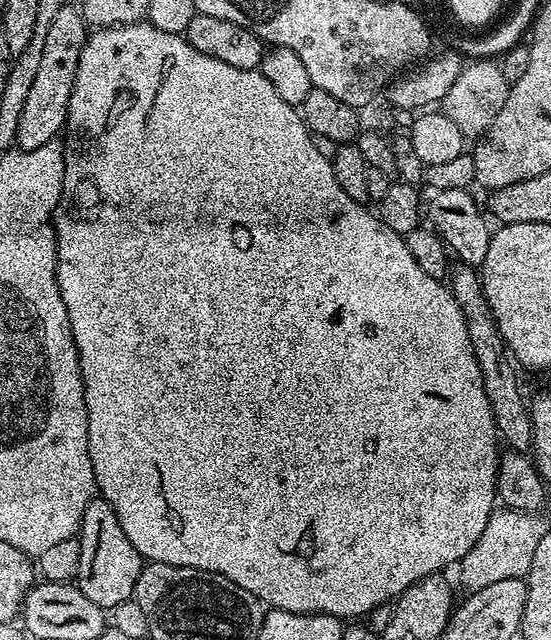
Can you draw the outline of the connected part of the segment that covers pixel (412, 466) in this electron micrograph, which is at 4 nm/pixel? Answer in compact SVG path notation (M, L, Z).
M141 20L141 21L137 21L137 22L135 22L135 24L134 24L134 25L108 25L108 26L106 26L106 27L99 27L99 28L96 28L96 29L95 29L95 30L94 30L94 32L92 32L92 33L91 33L91 34L90 34L90 36L88 36L88 38L87 38L87 42L86 42L86 43L85 43L85 47L84 47L84 48L83 48L83 50L82 50L82 51L81 51L81 59L80 59L80 60L79 60L79 62L78 62L78 63L77 63L77 79L76 79L76 80L75 80L75 82L74 82L74 83L73 83L73 91L72 91L72 92L71 92L71 94L70 94L70 95L69 95L69 111L68 111L68 112L67 112L67 124L66 124L66 126L65 126L65 132L64 132L64 133L63 133L63 134L62 134L62 137L61 137L61 140L62 140L62 142L63 142L63 162L64 162L64 163L65 163L65 179L64 179L64 180L63 180L63 190L62 190L62 191L61 191L61 199L60 199L60 200L59 200L59 205L58 205L58 206L57 206L57 208L55 208L55 216L54 216L54 218L53 218L53 224L54 224L54 226L55 226L55 250L56 250L56 251L57 251L57 259L58 259L58 260L59 260L59 262L58 262L58 263L57 263L57 287L58 287L58 288L59 288L59 294L60 294L60 295L61 295L61 299L62 299L62 300L63 300L63 302L64 302L64 303L65 303L65 311L69 311L69 327L70 327L70 328L71 328L71 330L72 330L72 331L73 331L73 343L74 343L74 344L75 344L75 346L76 346L76 347L77 347L77 355L78 355L78 356L79 356L79 366L80 366L80 367L81 367L81 379L82 379L82 380L83 380L83 390L84 390L84 391L85 391L85 411L86 411L86 412L87 412L87 422L88 422L88 423L89 423L89 459L90 459L90 460L91 460L91 462L92 462L92 463L93 463L93 475L94 475L94 476L95 476L95 487L96 487L96 490L97 490L97 493L98 493L98 496L100 496L100 497L104 497L104 498L105 498L105 499L106 499L106 500L107 500L107 502L108 502L108 503L109 503L109 507L113 507L113 511L114 511L114 512L115 512L115 514L116 514L116 515L117 515L117 519L118 519L118 520L119 520L119 522L120 522L120 523L121 523L121 528L122 528L122 529L123 529L123 530L124 530L124 531L125 531L125 535L129 535L129 543L133 543L133 547L137 547L137 551L138 551L138 552L139 552L139 554L141 554L141 555L142 555L142 556L143 556L143 558L144 558L144 559L146 559L146 560L147 560L147 561L148 561L148 562L152 562L152 561L156 561L156 562L157 562L157 563L169 563L169 564L170 564L170 565L176 565L176 566L177 566L177 567L197 567L197 568L198 568L198 569L200 569L200 570L201 570L201 571L213 571L213 572L214 572L214 573L216 573L216 574L217 574L217 575L225 575L225 579L233 579L233 583L237 583L237 587L245 587L245 591L249 591L249 592L250 592L250 593L252 593L252 594L253 594L253 595L257 595L257 599L258 599L258 600L259 600L259 601L262 601L262 602L263 602L263 604L264 604L264 606L267 606L267 607L270 607L270 608L272 608L272 609L280 609L280 610L281 610L281 611L293 611L293 612L294 612L294 613L328 613L328 614L329 614L329 615L333 615L333 616L334 616L334 617L337 617L337 618L340 618L340 619L359 619L359 618L362 618L362 617L363 617L363 616L364 616L364 615L365 615L365 614L366 614L366 613L367 613L367 612L368 612L368 611L369 611L369 610L370 610L370 609L372 609L372 608L373 608L373 607L377 607L377 606L378 606L378 605L380 605L380 604L381 604L381 603L385 603L385 602L386 602L386 601L395 601L395 600L396 600L396 599L397 599L397 598L398 598L398 597L400 597L400 595L401 595L401 594L402 594L402 593L404 593L404 592L405 592L405 591L406 591L406 590L407 590L407 588L409 588L409 587L410 587L410 585L412 585L412 584L413 584L413 583L417 583L417 582L418 582L418 581L420 581L420 580L421 580L421 579L425 579L425 578L426 578L426 577L427 577L427 576L428 576L428 575L429 575L429 574L431 574L431 573L437 573L437 572L440 572L440 571L443 571L443 570L446 570L446 568L445 568L445 567L446 567L446 565L451 565L451 564L452 564L452 566L454 566L454 565L455 565L455 564L456 564L456 563L459 563L459 562L460 562L460 561L461 561L461 560L462 560L462 558L463 558L463 556L464 556L464 555L465 555L465 554L466 554L466 553L467 553L467 552L469 552L469 550L470 550L470 548L471 548L471 547L473 547L473 545L474 545L474 543L476 543L476 541L477 541L477 539L479 539L479 537L481 537L481 533L482 533L482 531L483 531L483 529L485 529L485 525L486 525L486 524L487 524L487 522L488 522L488 521L489 521L489 519L490 519L490 517L491 517L491 514L492 514L492 513L494 513L494 512L495 512L495 511L496 511L496 509L497 509L497 496L496 496L496 486L495 486L495 485L496 485L496 483L497 483L497 479L498 479L498 465L499 465L499 461L500 461L500 458L501 458L501 448L500 448L500 449L499 449L499 445L500 445L500 446L501 446L501 438L500 438L500 436L499 436L499 428L497 428L497 427L496 427L496 426L495 426L495 420L494 420L494 419L493 419L493 407L489 407L489 399L488 399L488 398L487 398L487 396L486 396L486 395L485 395L485 387L484 387L484 386L483 386L483 380L482 380L482 379L481 379L481 369L480 369L480 368L479 368L479 367L477 367L477 357L476 357L476 356L475 356L475 355L473 355L473 345L472 345L472 344L471 344L471 343L469 343L469 333L468 333L468 332L467 332L467 331L466 331L466 321L465 321L465 320L464 320L464 318L463 318L463 313L462 313L462 309L461 309L461 307L459 307L459 306L458 306L458 304L457 304L457 302L455 302L455 299L454 299L454 295L452 295L452 293L451 293L451 291L450 291L450 288L448 288L448 286L447 286L447 285L446 285L446 284L444 284L444 282L443 282L443 281L438 281L438 280L437 280L437 279L433 279L433 275L425 275L425 271L421 271L421 266L420 266L420 265L418 265L418 264L417 264L417 259L413 259L413 255L412 255L412 253L411 253L411 252L409 252L409 247L408 247L408 246L407 246L407 243L406 243L406 240L405 240L405 237L404 237L404 234L401 234L401 233L398 233L398 232L397 232L397 231L393 231L393 230L392 230L392 229L390 229L390 228L389 228L389 227L385 227L385 226L384 226L384 225L383 225L383 220L381 220L381 218L379 218L379 216L378 216L378 215L376 215L376 214L375 214L375 213L374 213L374 212L372 212L372 210L371 210L371 213L370 213L370 211L369 211L369 210L367 210L367 209L366 209L366 208L368 208L368 206L367 206L367 205L366 205L366 204L364 204L364 202L362 202L362 201L354 201L354 200L353 200L353 199L349 199L349 195L345 195L345 190L343 190L343 188L342 188L342 187L341 187L341 183L337 183L337 175L333 175L333 167L332 167L332 166L331 166L331 159L330 159L330 156L328 156L328 154L327 154L327 153L326 153L326 152L325 152L325 153L324 153L324 154L323 154L323 153L322 153L322 151L321 151L321 150L319 150L319 145L320 145L320 142L319 142L319 141L318 141L318 140L316 140L316 138L315 138L315 137L314 137L314 136L313 136L313 134L312 134L312 132L311 132L311 130L310 130L310 129L308 129L308 128L307 128L307 125L306 125L306 123L304 123L304 122L303 122L303 115L302 115L302 112L300 112L300 110L299 110L299 109L298 109L298 108L296 108L296 106L294 106L294 105L290 105L290 104L289 104L289 103L285 103L285 102L284 102L284 101L283 101L283 100L282 100L282 99L281 99L281 95L277 95L277 91L276 91L276 89L274 89L274 87L273 87L273 83L269 83L269 79L265 79L265 75L264 75L264 74L263 74L263 73L260 73L260 72L259 72L259 70L258 70L258 69L242 69L242 68L241 68L241 67L233 67L233 66L231 66L231 65L230 65L230 63L221 63L221 59L213 59L213 55L204 55L204 54L203 54L203 52L201 52L201 51L197 51L197 47L193 47L193 46L192 46L192 45L191 45L191 44L190 44L190 43L189 43L189 42L187 42L187 38L186 38L186 36L183 36L183 35L180 35L180 34L177 34L177 33L170 33L170 32L169 32L169 31L157 31L157 27L153 27L153 26L152 26L152 25L150 25L150 23L148 23L148 22L147 22L147 21L146 21L146 20Z

